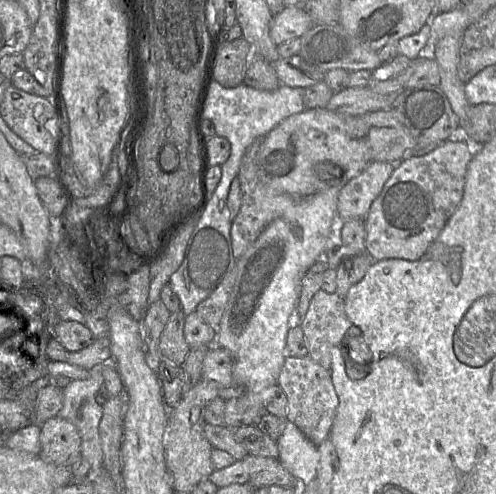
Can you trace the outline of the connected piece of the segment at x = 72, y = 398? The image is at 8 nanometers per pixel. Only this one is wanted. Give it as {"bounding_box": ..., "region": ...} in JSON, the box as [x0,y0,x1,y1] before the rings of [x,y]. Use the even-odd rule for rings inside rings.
{"bounding_box":[57,365,103,473],"region":[[[95,365],[88,371],[88,377],[83,380],[72,380],[64,389],[63,407],[57,416],[71,422],[77,429],[81,438],[81,457],[90,463],[92,473],[99,473],[103,468],[103,450],[98,426],[102,417],[103,409],[95,401],[95,395],[103,386],[103,365]]]}

